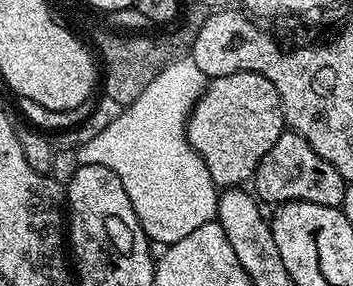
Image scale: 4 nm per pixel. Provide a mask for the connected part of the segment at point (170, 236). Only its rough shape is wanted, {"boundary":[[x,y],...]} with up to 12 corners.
{"boundary":[[166,65],[76,161],[114,169],[144,234],[171,245],[216,219],[188,143],[206,86]]}

